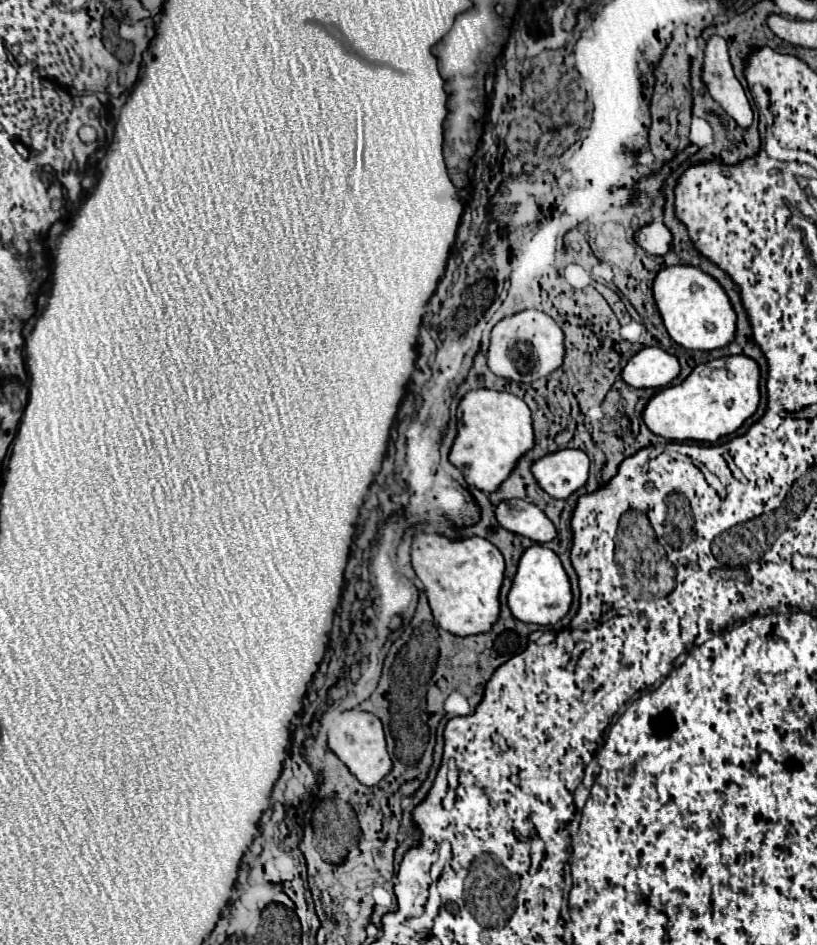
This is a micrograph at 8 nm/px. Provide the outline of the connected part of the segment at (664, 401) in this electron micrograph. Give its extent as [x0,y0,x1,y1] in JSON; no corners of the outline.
[641,355,759,443]

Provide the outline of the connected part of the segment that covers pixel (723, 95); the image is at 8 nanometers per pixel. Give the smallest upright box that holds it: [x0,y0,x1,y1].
[701,35,753,127]

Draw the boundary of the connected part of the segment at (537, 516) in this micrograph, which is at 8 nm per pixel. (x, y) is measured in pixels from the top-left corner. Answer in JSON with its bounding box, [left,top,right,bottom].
[495,499,557,543]

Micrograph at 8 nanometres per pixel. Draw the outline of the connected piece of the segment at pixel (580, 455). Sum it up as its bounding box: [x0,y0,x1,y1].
[531,449,589,499]

